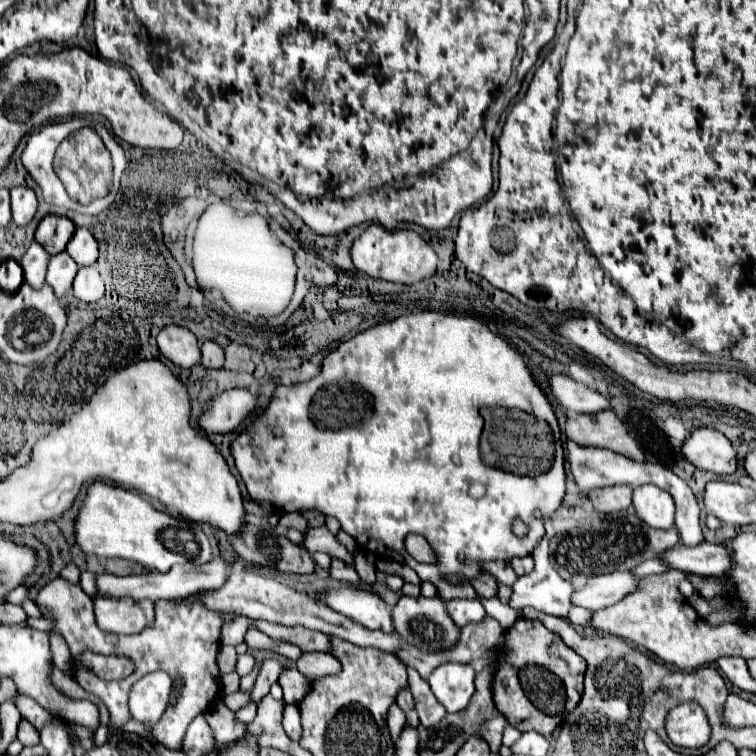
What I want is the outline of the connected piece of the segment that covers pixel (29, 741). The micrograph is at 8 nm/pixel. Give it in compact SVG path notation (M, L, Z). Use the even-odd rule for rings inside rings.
M22 719L20 725L18 725L18 741L20 741L22 745L38 745L38 743L40 743L38 737L40 737L40 735L38 735L38 729L36 729L30 721Z

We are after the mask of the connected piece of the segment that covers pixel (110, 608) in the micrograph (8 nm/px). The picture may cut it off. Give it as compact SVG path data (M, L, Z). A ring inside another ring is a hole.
M100 595L94 601L94 609L96 609L96 621L100 625L100 629L108 631L108 633L118 633L118 635L132 635L132 633L140 633L146 627L152 627L154 623L154 601L150 599L132 599L132 597L108 597L108 595Z

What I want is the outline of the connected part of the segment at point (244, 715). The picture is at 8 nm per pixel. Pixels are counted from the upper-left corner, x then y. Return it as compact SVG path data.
M248 703L246 707L242 707L240 711L234 713L234 719L238 719L240 723L250 723L256 715L256 703Z

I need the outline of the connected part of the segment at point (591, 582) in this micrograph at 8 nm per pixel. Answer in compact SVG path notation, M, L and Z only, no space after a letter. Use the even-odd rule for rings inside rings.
M614 571L614 573L596 573L586 579L582 587L578 587L572 595L572 605L586 607L586 609L602 609L616 603L638 579L628 571Z

